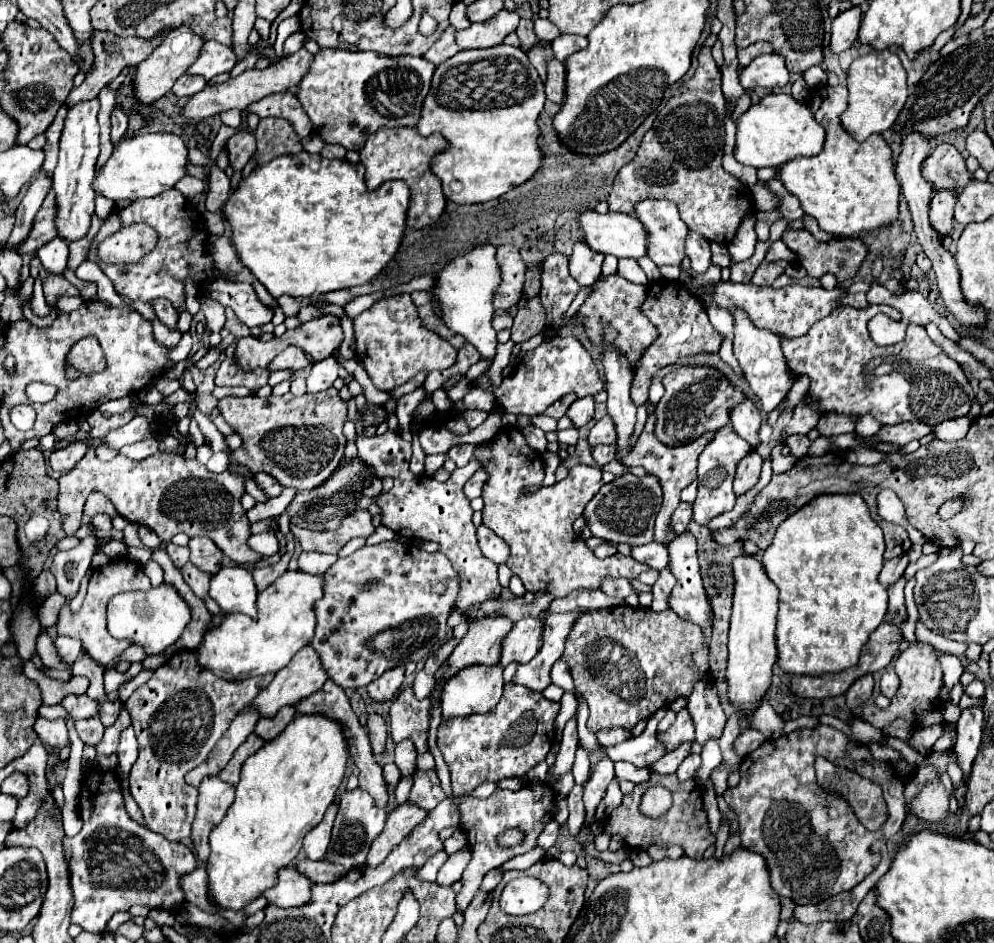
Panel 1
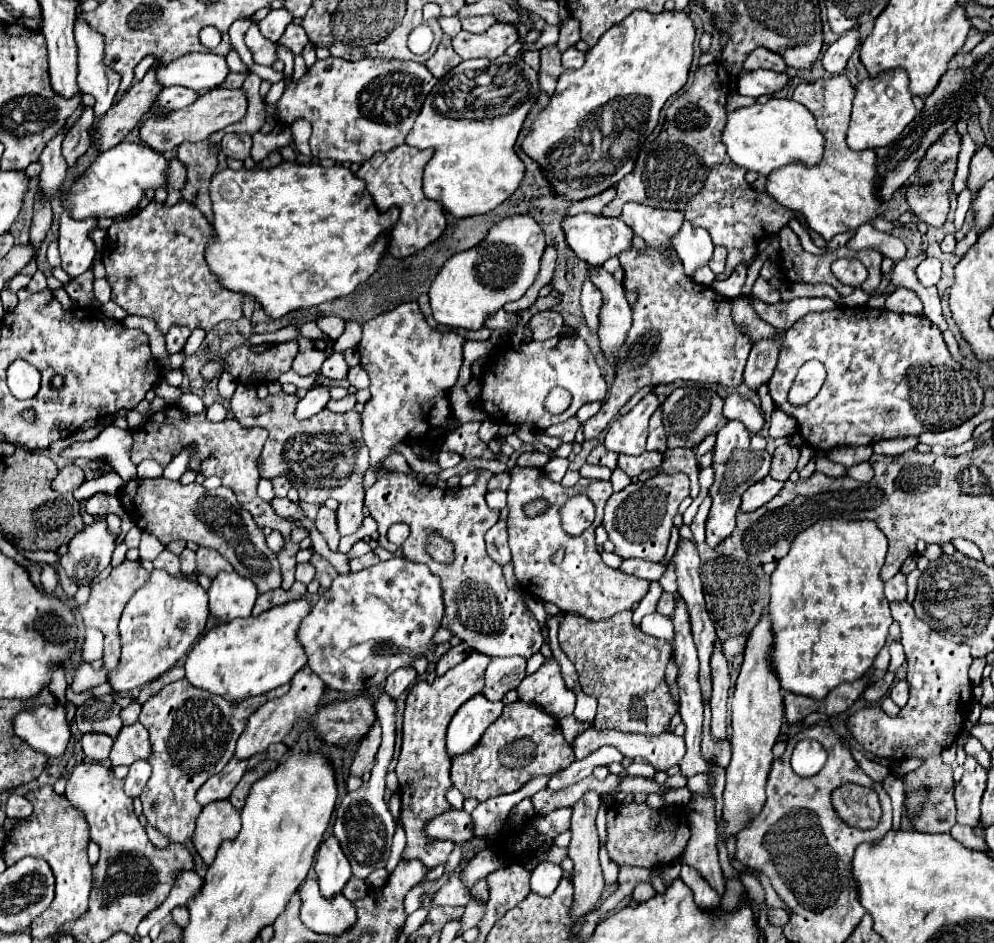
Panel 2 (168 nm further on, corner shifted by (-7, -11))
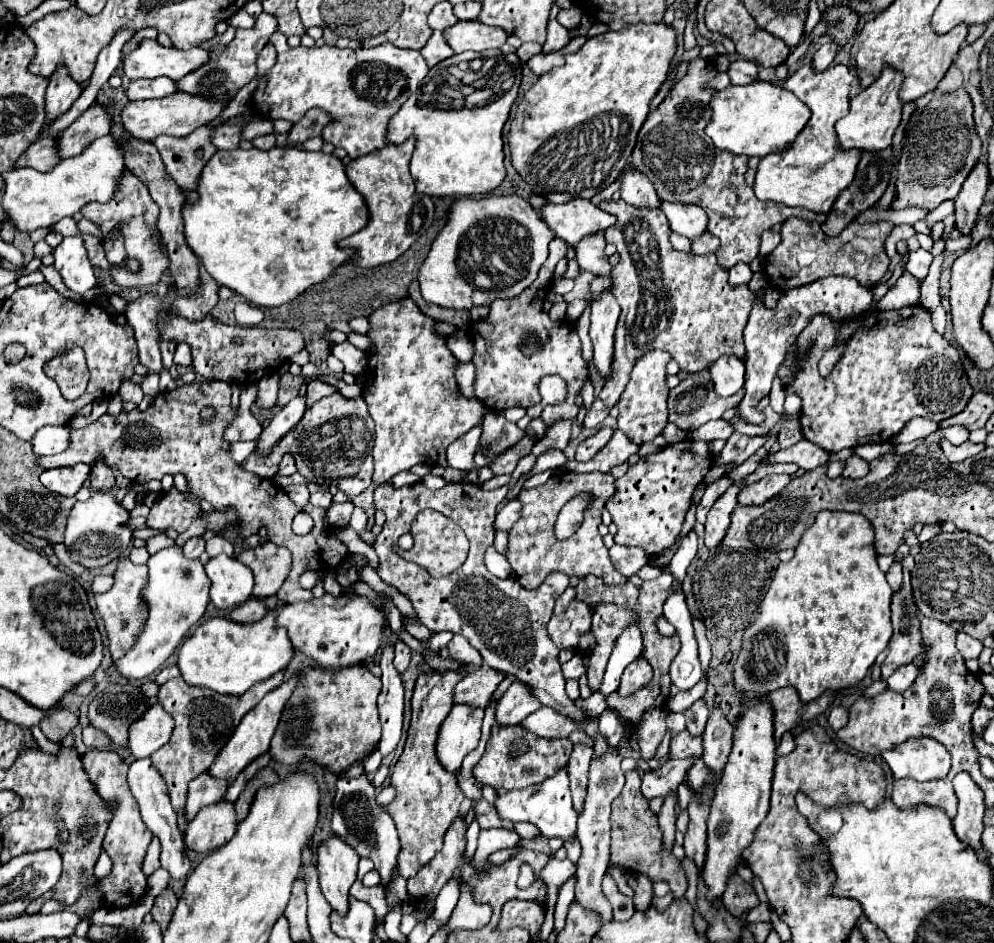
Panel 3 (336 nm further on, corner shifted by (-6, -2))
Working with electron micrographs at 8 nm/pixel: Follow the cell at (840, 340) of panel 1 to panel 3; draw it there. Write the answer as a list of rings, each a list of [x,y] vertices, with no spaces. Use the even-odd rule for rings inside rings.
[[[905,306],[889,312],[869,310],[865,314],[865,326],[859,328],[855,336],[845,344],[845,354],[837,362],[835,370],[827,378],[821,378],[817,372],[817,362],[821,360],[823,352],[827,352],[835,344],[835,334],[839,326],[841,322],[817,314],[817,318],[811,318],[809,326],[801,332],[799,340],[795,342],[795,348],[791,348],[791,354],[787,354],[787,358],[791,358],[795,350],[801,350],[803,354],[799,358],[803,358],[803,362],[809,362],[807,370],[801,370],[795,382],[785,388],[785,392],[797,392],[803,398],[803,408],[799,416],[803,436],[819,448],[823,448],[825,452],[831,454],[843,448],[855,448],[857,444],[887,442],[893,436],[897,436],[911,418],[921,416],[941,422],[959,414],[963,406],[971,400],[973,388],[969,386],[959,354],[941,334],[933,330],[931,316],[925,312],[925,308]]]

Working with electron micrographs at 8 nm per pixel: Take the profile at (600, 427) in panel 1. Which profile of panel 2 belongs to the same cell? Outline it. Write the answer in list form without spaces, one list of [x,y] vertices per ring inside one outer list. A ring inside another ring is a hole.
[[[648,393],[634,409],[630,409],[626,415],[618,417],[606,437],[604,447],[614,453],[624,455],[640,455],[646,451],[646,435],[648,435],[648,419],[658,409],[658,397],[654,393]]]

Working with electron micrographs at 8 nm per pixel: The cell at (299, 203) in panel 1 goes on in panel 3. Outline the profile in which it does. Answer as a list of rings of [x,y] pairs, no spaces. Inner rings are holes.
[[[251,148],[251,150],[217,150],[209,162],[205,164],[205,168],[199,174],[197,180],[197,202],[183,204],[183,228],[185,228],[185,240],[187,246],[193,250],[193,254],[201,260],[201,264],[205,266],[205,270],[211,274],[211,278],[217,280],[217,284],[231,288],[233,292],[241,294],[243,298],[247,298],[251,304],[255,306],[281,306],[283,302],[289,302],[291,298],[295,298],[297,294],[303,294],[303,290],[307,290],[311,284],[315,282],[323,282],[323,278],[327,278],[327,274],[331,274],[331,270],[339,268],[341,264],[347,262],[347,258],[351,258],[353,250],[347,248],[339,248],[337,242],[345,236],[351,236],[355,232],[359,232],[367,220],[369,220],[369,210],[367,204],[363,202],[363,196],[351,186],[351,182],[345,176],[345,166],[343,162],[333,156],[333,154],[323,154],[323,152],[305,152],[299,148],[271,148],[269,152],[263,152],[259,148]]]

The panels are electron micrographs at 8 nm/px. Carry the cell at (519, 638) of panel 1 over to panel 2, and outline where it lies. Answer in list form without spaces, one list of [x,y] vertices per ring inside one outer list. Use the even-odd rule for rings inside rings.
[[[500,657],[492,659],[492,663],[486,669],[486,685],[484,685],[484,695],[490,701],[502,701],[502,697],[510,691],[516,689],[522,679],[526,677],[526,659],[524,657]]]

